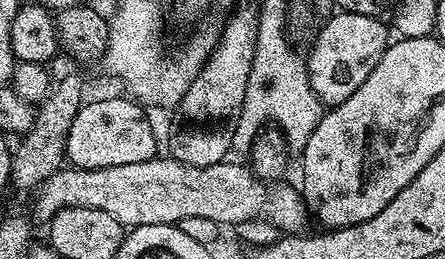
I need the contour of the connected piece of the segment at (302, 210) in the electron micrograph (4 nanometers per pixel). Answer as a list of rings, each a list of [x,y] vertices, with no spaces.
[[[157,155],[151,157],[148,161],[142,163],[122,163],[121,165],[115,165],[114,167],[102,167],[101,169],[78,169],[75,167],[65,167],[59,169],[54,175],[50,175],[45,181],[43,181],[39,189],[35,190],[34,197],[36,202],[33,203],[32,209],[36,212],[35,220],[41,223],[47,223],[51,221],[53,215],[59,211],[59,209],[69,209],[70,207],[90,207],[94,211],[106,211],[106,215],[114,215],[114,219],[118,219],[120,223],[126,227],[135,227],[138,225],[175,225],[182,219],[186,219],[190,215],[199,215],[201,219],[214,219],[222,227],[235,227],[242,224],[244,221],[269,221],[269,223],[276,229],[279,229],[281,234],[284,235],[300,235],[305,232],[304,229],[310,222],[310,214],[308,212],[308,205],[304,201],[303,192],[299,188],[296,189],[292,185],[280,185],[284,183],[273,183],[271,180],[257,177],[252,172],[251,168],[247,164],[239,165],[238,162],[232,161],[233,159],[225,159],[214,163],[210,167],[194,167],[193,165],[187,165],[181,161],[175,161],[171,155]]]

